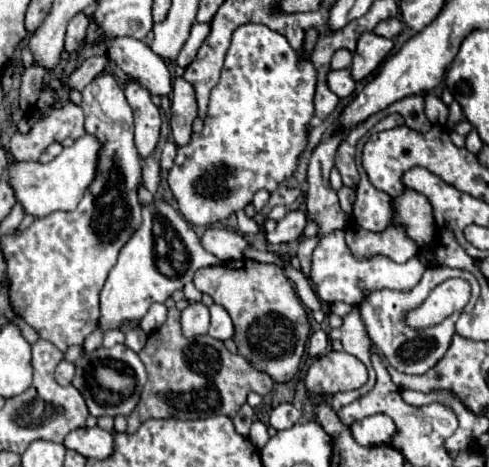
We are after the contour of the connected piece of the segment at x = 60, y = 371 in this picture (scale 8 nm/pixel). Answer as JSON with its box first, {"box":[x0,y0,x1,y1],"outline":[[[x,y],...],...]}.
{"box":[55,361,75,385],"outline":[[[61,361],[55,369],[55,379],[59,385],[69,385],[73,381],[73,373],[75,373],[75,365],[69,361]]]}

